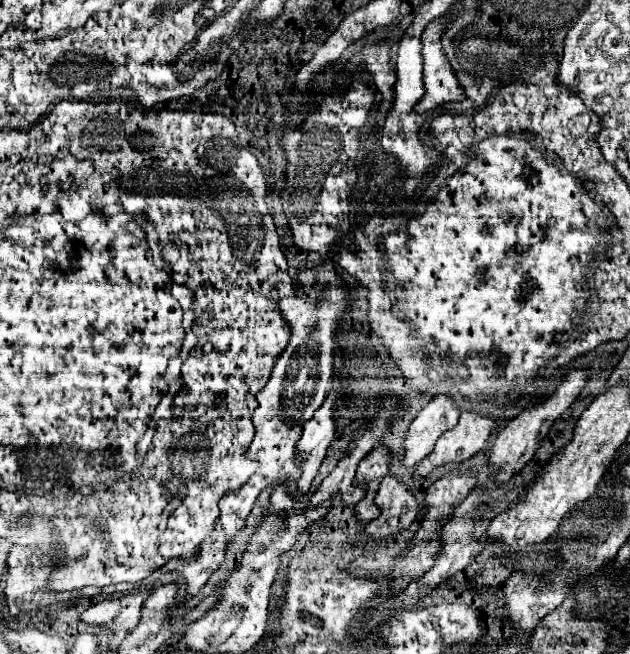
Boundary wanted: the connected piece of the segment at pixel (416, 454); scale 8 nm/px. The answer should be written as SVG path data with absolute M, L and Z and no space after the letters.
M446 395L434 397L410 423L408 435L402 445L404 447L402 465L412 467L418 461L422 461L432 451L436 439L458 423L458 415L460 411L450 397Z

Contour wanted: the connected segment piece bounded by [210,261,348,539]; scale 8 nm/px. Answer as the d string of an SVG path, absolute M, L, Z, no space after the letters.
M324 261L310 271L302 271L300 281L302 289L296 289L298 295L294 299L278 301L282 315L288 319L292 327L292 337L286 351L278 357L270 381L256 395L258 407L252 413L256 437L246 455L250 459L256 459L260 467L238 491L228 491L220 499L220 517L216 521L216 529L210 535L224 535L230 539L236 537L240 529L222 527L246 529L246 517L262 489L266 489L274 481L290 481L300 477L300 467L296 465L294 457L294 445L302 435L302 417L312 417L314 411L324 403L328 391L332 389L332 339L336 335L340 317L344 315L348 305L346 289L342 285L342 279L336 275L332 261Z

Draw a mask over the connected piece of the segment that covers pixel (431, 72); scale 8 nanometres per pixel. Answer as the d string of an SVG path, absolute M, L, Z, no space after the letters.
M444 19L430 23L422 35L423 81L426 95L424 95L422 103L418 105L418 111L426 111L444 101L456 101L456 99L464 97L464 93L458 85L458 79L456 79L454 71L450 69L450 63L444 57L444 51L440 45L440 35L444 31L444 23L446 23Z

